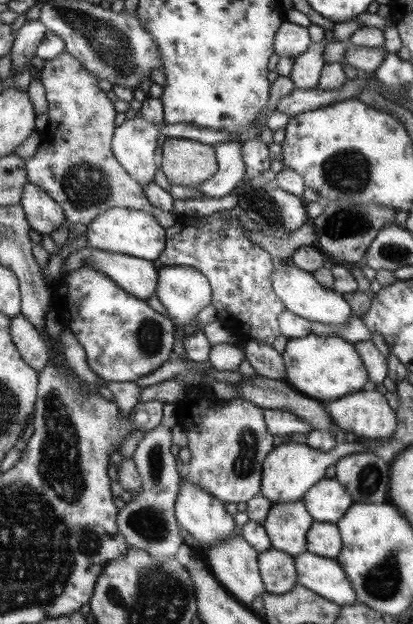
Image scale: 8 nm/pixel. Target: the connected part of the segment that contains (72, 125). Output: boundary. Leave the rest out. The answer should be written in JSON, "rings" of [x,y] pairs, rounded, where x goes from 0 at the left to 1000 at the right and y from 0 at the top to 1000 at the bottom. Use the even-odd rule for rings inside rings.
{"rings":[[[150,83],[123,96],[107,96],[104,107],[94,112],[97,133],[109,146],[114,162],[116,192],[111,204],[94,212],[97,229],[82,247],[58,256],[63,290],[107,304],[126,321],[143,324],[153,333],[160,354],[172,359],[211,361],[228,353],[240,341],[252,341],[271,332],[305,332],[305,335],[334,335],[368,341],[397,367],[412,365],[424,357],[429,345],[416,338],[400,340],[373,333],[358,316],[346,308],[339,295],[300,272],[298,266],[281,258],[266,245],[266,220],[276,207],[276,188],[281,179],[271,165],[262,162],[257,147],[237,146],[237,125],[213,115],[194,98],[172,87]]]}

